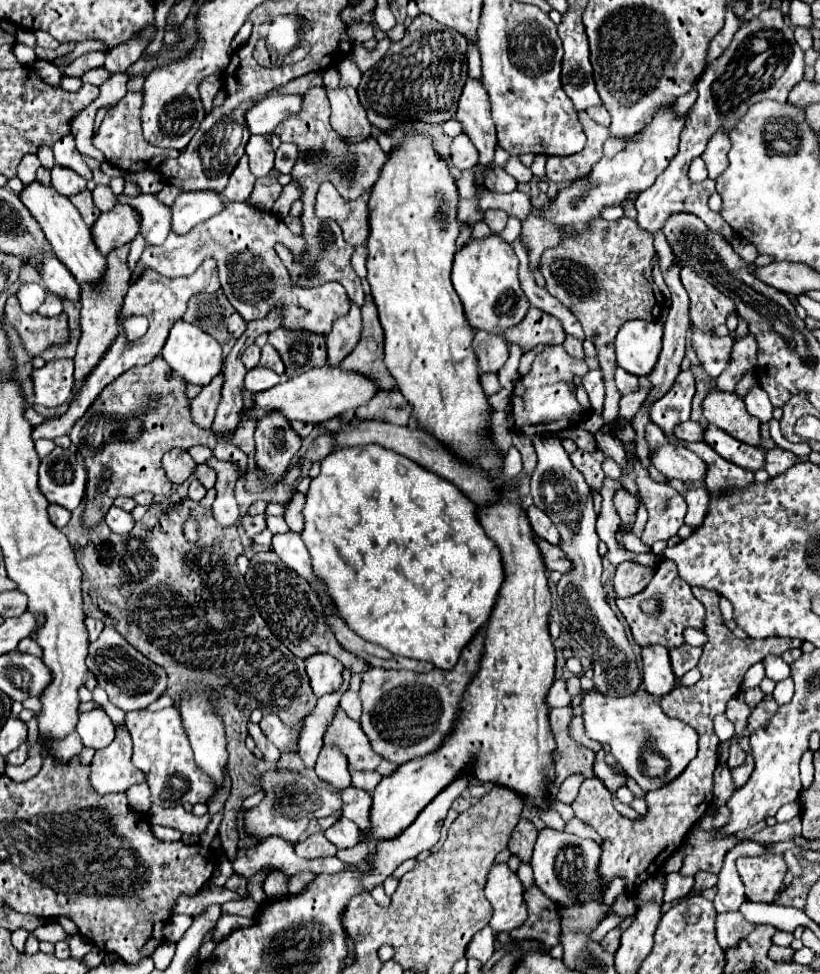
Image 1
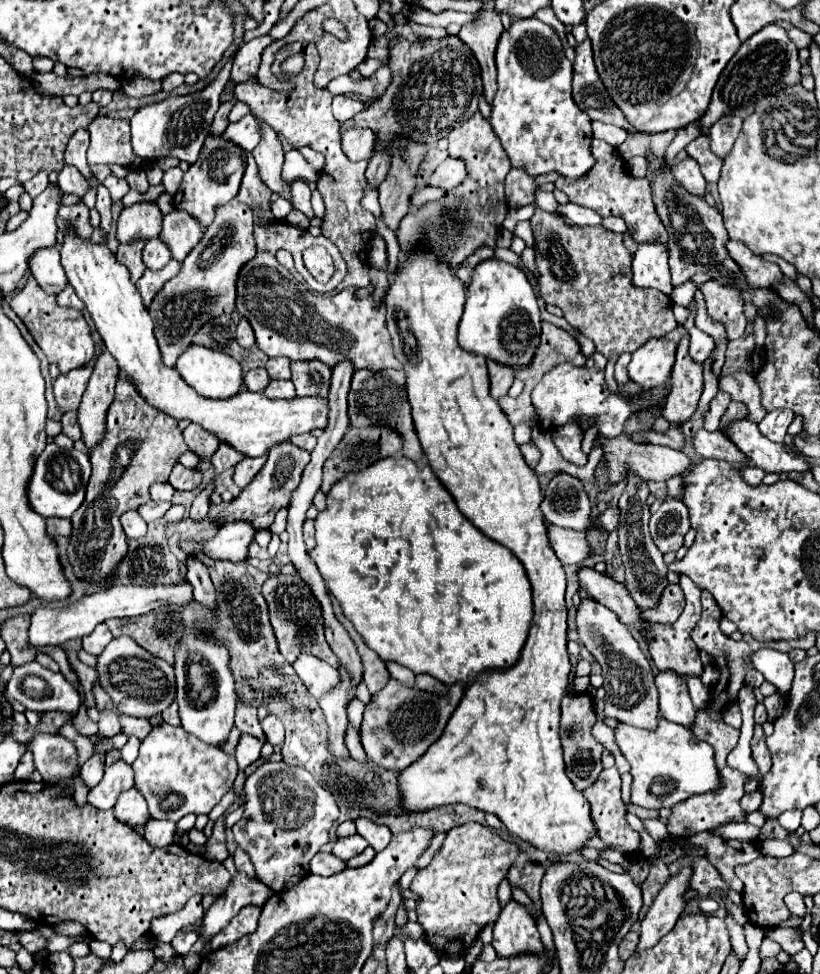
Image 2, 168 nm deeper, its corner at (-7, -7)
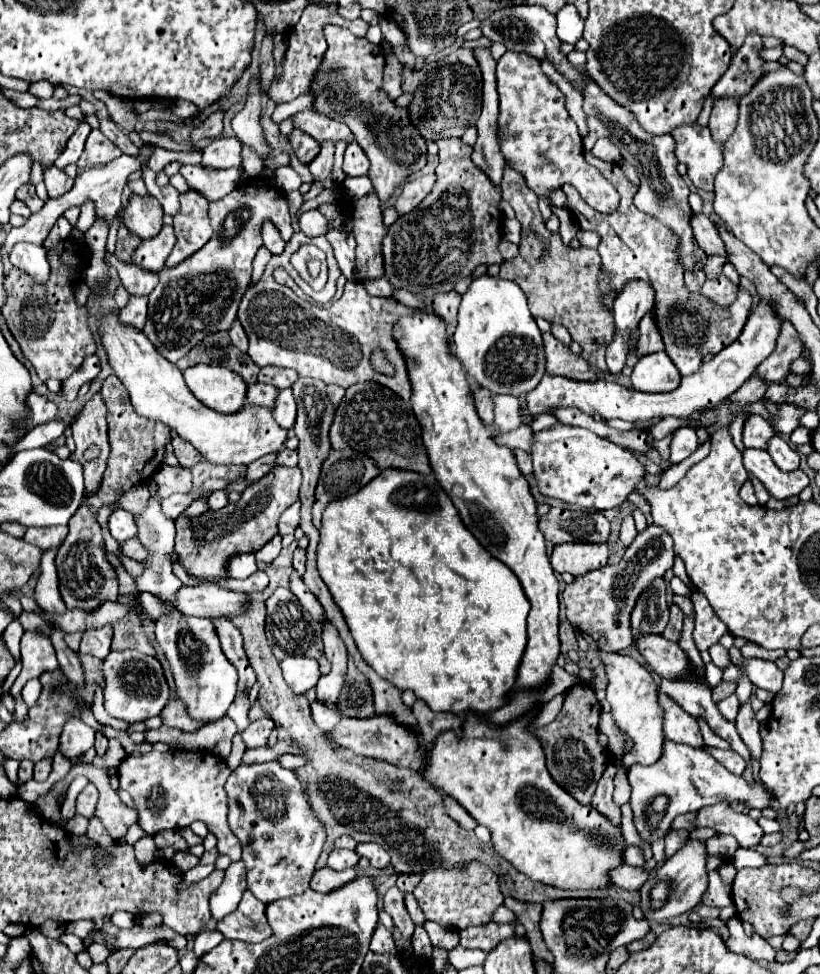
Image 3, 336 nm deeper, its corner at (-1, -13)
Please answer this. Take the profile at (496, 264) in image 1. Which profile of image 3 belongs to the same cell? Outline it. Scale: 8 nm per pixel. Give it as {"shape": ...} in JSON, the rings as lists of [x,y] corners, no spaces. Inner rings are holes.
{"shape":[[[481,276],[471,282],[459,306],[459,324],[453,334],[453,350],[465,372],[481,388],[493,394],[523,398],[545,376],[545,352],[541,332],[527,308],[523,290],[499,276]]]}

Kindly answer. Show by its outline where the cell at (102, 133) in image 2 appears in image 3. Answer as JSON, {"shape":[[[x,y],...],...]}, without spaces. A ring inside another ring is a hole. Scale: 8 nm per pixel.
{"shape":[[[91,130],[87,142],[85,142],[85,150],[81,154],[81,158],[77,160],[77,166],[83,168],[95,168],[101,164],[111,162],[113,158],[119,158],[123,152],[105,138],[105,134],[101,130]]]}

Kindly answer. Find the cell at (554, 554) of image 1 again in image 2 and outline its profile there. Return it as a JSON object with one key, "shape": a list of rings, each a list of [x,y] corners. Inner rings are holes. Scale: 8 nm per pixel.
{"shape":[[[579,568],[577,580],[587,594],[591,594],[595,600],[599,600],[603,606],[611,608],[625,624],[635,624],[637,630],[641,630],[641,616],[637,610],[637,604],[631,600],[627,588],[619,582],[615,582],[611,576],[597,572],[595,568]]]}

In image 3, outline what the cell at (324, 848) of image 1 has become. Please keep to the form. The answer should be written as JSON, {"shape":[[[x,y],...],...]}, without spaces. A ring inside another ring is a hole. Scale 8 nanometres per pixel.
{"shape":[[[321,868],[321,870],[315,870],[313,880],[311,880],[311,888],[315,892],[329,894],[329,892],[349,884],[355,878],[357,878],[355,868],[349,868],[349,870],[343,870],[343,872],[337,872],[337,870],[331,870],[331,868]]]}

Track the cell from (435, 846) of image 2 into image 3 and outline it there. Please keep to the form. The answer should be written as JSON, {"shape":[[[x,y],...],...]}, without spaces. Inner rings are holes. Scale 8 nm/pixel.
{"shape":[[[403,874],[397,878],[397,888],[405,894],[411,894],[413,888],[419,884],[419,880],[421,880],[419,874]]]}

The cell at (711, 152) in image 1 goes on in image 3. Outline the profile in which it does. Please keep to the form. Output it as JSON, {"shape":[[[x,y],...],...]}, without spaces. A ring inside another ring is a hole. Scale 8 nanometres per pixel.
{"shape":[[[719,98],[715,102],[709,118],[709,128],[717,142],[725,142],[729,134],[733,134],[737,126],[737,112],[739,112],[739,104],[735,102],[735,98]]]}

